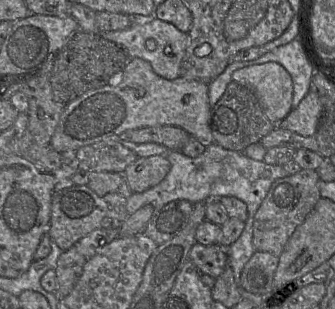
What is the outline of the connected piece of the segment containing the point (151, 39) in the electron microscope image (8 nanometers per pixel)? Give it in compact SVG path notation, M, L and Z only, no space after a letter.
M154 17L133 18L133 25L127 29L103 32L102 37L122 45L130 58L141 58L150 63L153 71L162 78L173 80L181 76L181 62L189 45L189 37L165 21Z

